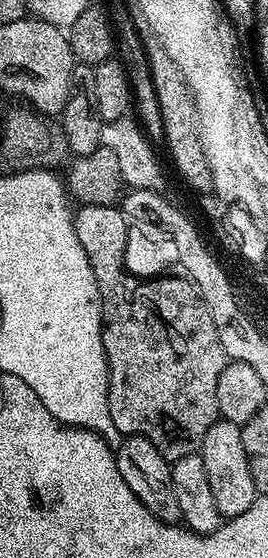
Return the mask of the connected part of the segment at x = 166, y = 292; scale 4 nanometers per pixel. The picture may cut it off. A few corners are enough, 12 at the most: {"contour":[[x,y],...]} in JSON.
{"contour":[[117,206],[73,212],[102,309],[110,427],[166,460],[220,416],[193,283],[137,279]]}

